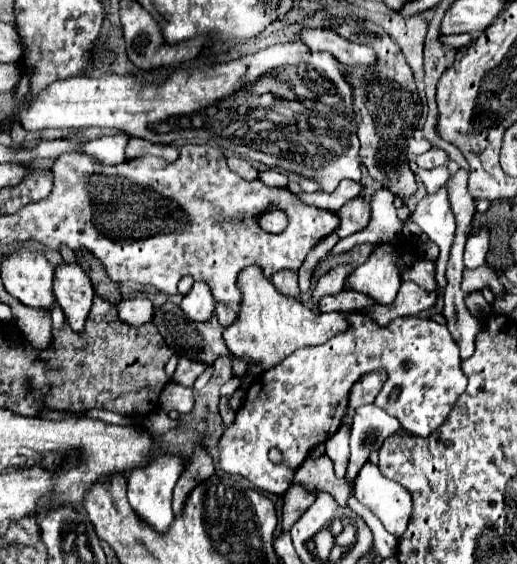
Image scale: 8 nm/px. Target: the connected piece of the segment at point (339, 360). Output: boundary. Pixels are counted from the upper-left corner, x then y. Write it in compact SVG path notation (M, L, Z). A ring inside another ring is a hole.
M354 312L344 314L352 324L350 330L330 338L326 346L302 348L278 364L278 368L254 378L242 408L236 412L236 422L226 426L220 440L222 470L244 476L264 492L286 492L310 448L326 442L340 428L348 408L350 388L370 370L388 372L386 412L398 412L398 420L406 430L428 436L446 420L450 408L466 390L466 374L460 368L458 346L448 328L434 320L414 316L396 318L380 326L368 316ZM394 388L400 390L398 400L390 400ZM270 448L282 452L280 464L268 460Z

